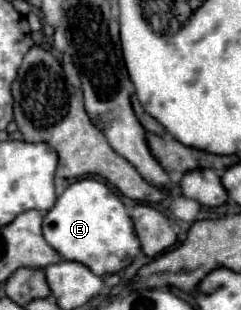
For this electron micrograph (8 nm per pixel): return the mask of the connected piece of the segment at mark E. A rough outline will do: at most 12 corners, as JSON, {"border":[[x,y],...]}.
{"border":[[96,179],[46,213],[46,241],[100,277],[140,251],[124,203]]}

